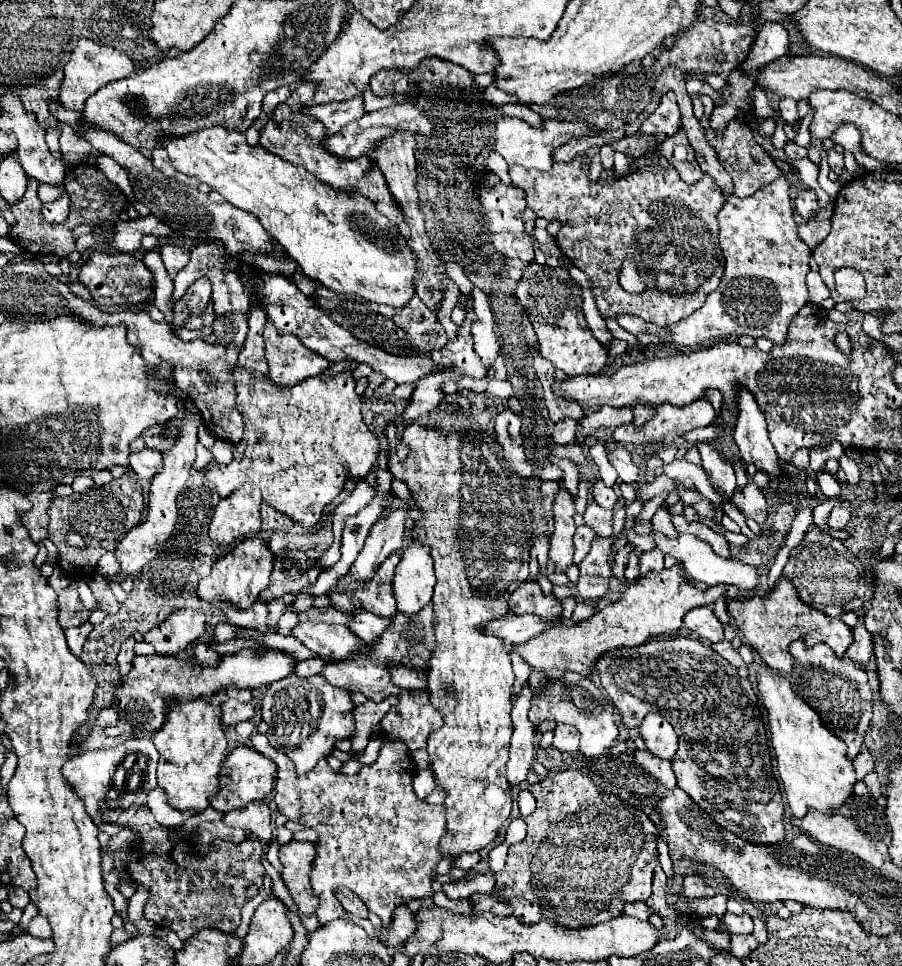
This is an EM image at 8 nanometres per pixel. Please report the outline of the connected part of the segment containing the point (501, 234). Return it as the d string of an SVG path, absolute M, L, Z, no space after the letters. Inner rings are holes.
M483 179L485 185L485 205L477 207L479 219L483 221L483 231L491 239L491 245L497 253L505 257L517 257L521 261L533 261L533 243L525 233L525 223L521 219L527 203L525 191L515 185L505 185L501 179ZM489 193L489 195L487 195Z

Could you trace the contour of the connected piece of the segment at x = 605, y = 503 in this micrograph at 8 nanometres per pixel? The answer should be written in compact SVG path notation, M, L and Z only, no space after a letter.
M595 477L591 481L593 481L593 497L595 497L597 505L601 505L603 509L613 509L613 505L617 503L615 491L609 489L609 487L605 487L605 483L599 477Z

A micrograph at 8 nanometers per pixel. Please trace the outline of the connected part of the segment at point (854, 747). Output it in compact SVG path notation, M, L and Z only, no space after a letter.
M797 639L789 647L791 657L795 659L795 671L789 673L789 681L819 711L819 717L823 719L825 727L831 727L829 731L835 731L845 745L847 745L847 757L853 759L863 745L865 731L869 729L871 721L871 709L873 709L873 689L869 685L867 669L851 661L849 657L837 659L837 655L831 651L831 647L817 643L815 647L803 645L803 639Z

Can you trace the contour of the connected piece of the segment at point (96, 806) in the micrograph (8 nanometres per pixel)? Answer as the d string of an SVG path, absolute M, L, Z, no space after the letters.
M131 739L121 743L119 747L105 751L87 751L71 757L63 767L63 775L85 801L85 809L99 831L115 835L127 827L137 809L147 803L147 793L157 787L157 761L159 753L149 739Z

